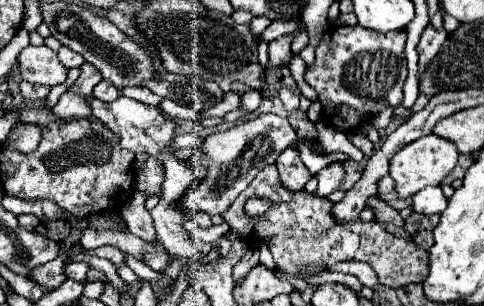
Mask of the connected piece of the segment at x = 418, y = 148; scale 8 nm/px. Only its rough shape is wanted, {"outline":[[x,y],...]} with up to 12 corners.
{"outline":[[442,136],[406,144],[390,160],[398,198],[442,184],[458,148]]}

